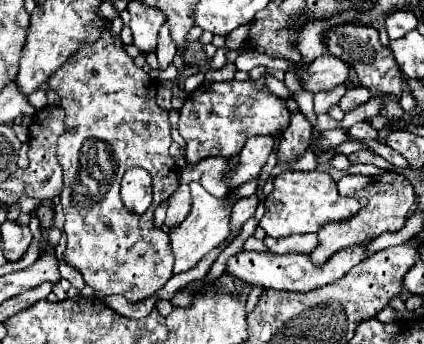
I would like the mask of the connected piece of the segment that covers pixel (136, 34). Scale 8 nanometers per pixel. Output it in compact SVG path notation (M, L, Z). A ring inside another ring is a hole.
M131 1L127 9L131 13L129 27L133 31L133 45L143 53L155 51L159 29L167 21L165 15L153 7L147 7L143 1Z

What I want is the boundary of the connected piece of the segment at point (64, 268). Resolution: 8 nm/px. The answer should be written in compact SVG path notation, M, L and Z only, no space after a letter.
M58 261L58 263L61 277L69 281L73 287L82 290L86 284L81 273L72 266L69 266L69 263L65 261Z

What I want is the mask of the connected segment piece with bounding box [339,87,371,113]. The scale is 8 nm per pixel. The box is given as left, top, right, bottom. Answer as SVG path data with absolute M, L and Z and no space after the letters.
M365 87L349 89L349 91L341 97L339 107L341 107L345 113L349 113L349 111L353 111L355 107L359 107L361 103L365 103L365 97L371 97L371 93L369 93L369 91L365 91Z

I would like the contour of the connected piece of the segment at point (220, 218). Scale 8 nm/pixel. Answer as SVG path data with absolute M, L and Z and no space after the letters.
M191 183L189 187L191 187L191 201L193 201L191 211L189 211L185 223L171 229L171 233L169 233L171 251L175 255L173 273L181 273L181 271L187 271L187 269L195 267L213 247L221 245L229 237L229 233L231 233L229 219L231 219L233 205L237 203L237 199L233 199L237 189L231 189L225 197L215 197L207 189L203 189L199 183Z

